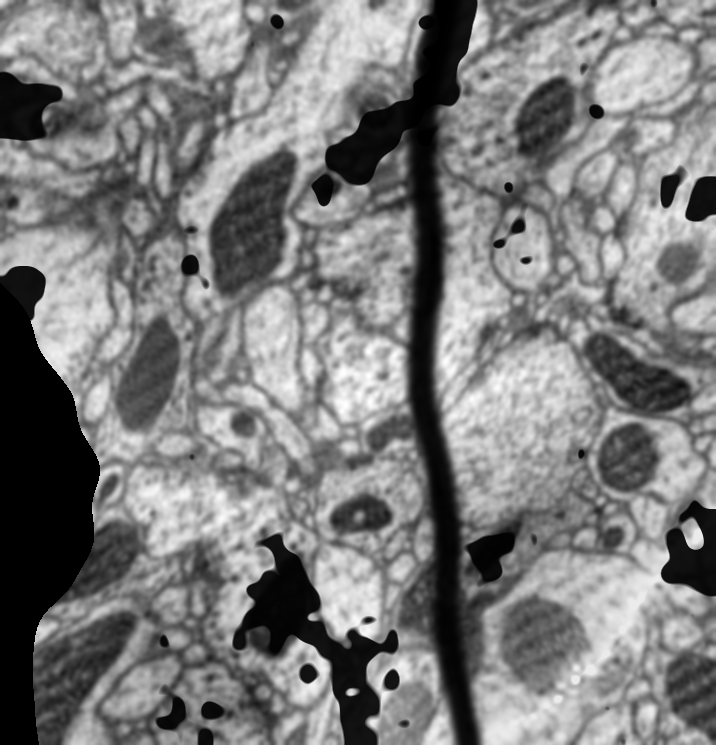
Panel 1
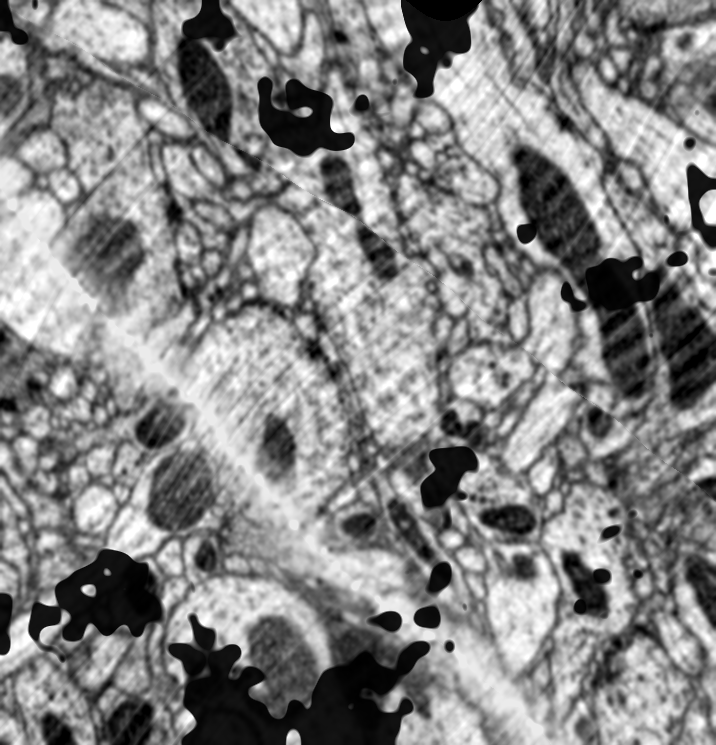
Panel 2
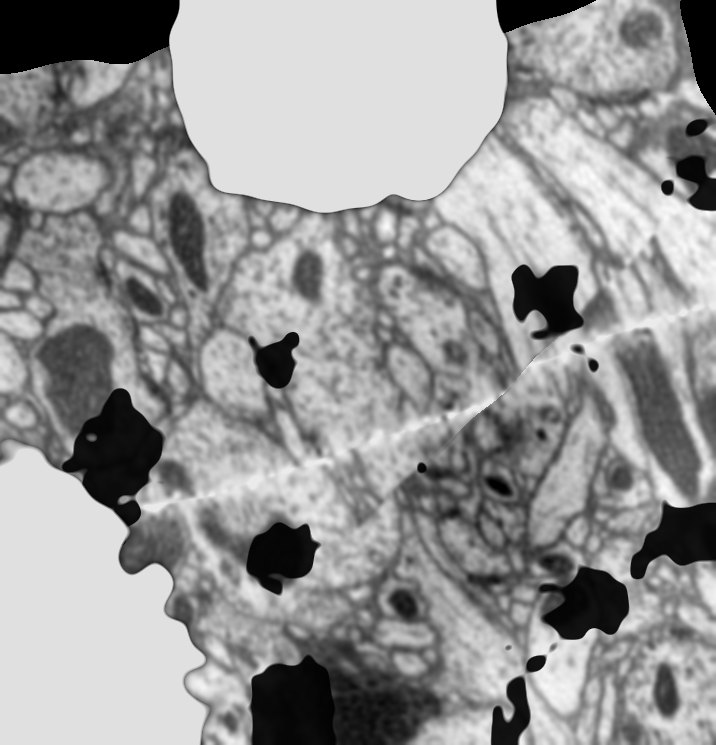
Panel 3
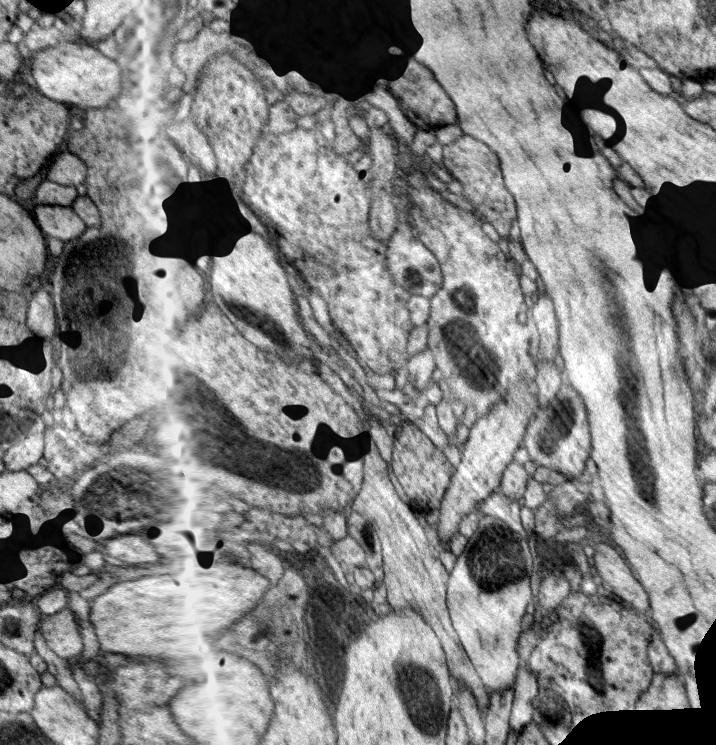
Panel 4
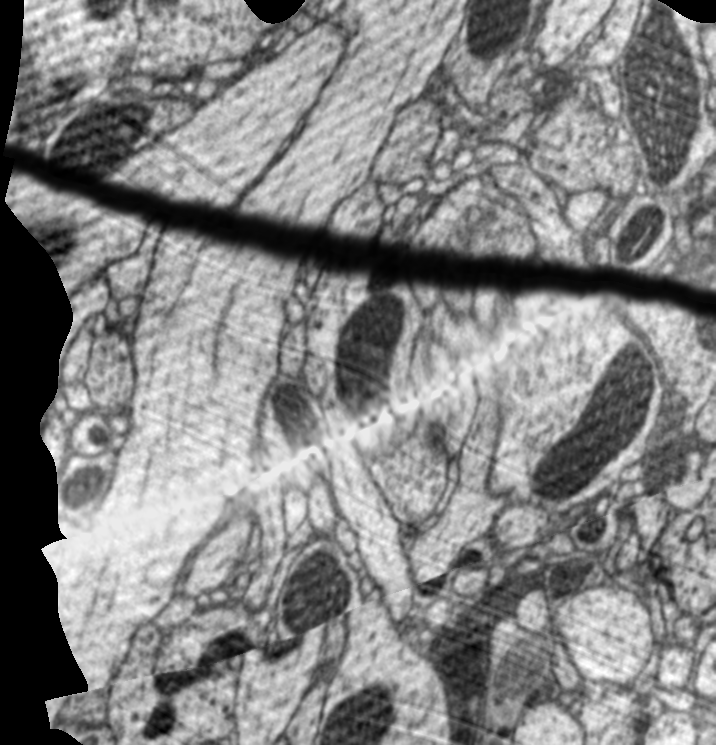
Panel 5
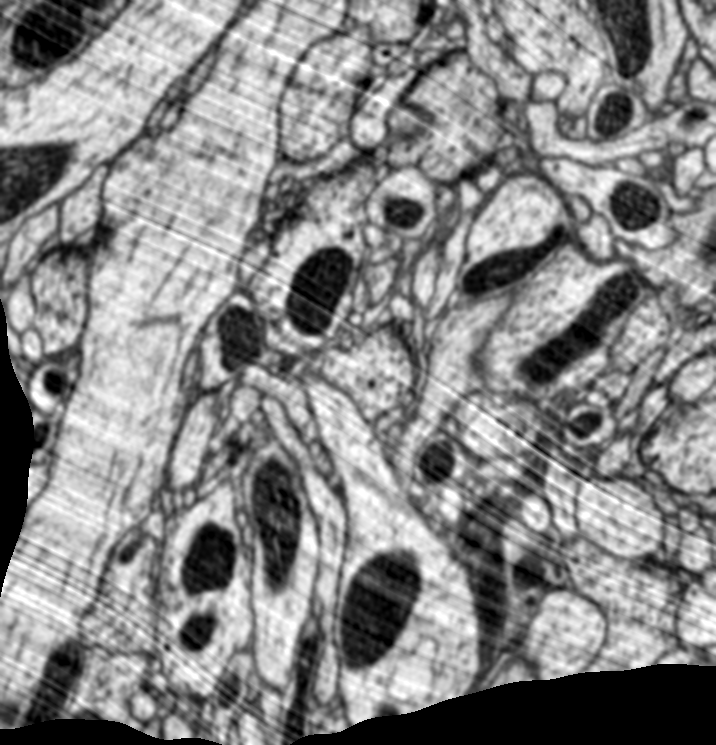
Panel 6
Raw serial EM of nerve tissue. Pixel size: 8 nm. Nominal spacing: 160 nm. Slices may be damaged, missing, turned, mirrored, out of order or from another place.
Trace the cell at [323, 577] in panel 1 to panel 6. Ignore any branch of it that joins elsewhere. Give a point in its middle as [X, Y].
[284, 545]

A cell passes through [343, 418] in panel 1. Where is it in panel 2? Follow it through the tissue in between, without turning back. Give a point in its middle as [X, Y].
[492, 375]

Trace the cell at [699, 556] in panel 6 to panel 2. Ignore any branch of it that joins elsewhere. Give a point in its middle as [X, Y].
[132, 672]

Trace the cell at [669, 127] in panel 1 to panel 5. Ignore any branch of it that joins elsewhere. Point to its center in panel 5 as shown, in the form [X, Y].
[581, 209]

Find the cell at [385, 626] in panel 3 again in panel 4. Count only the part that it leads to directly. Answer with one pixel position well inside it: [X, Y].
[348, 551]

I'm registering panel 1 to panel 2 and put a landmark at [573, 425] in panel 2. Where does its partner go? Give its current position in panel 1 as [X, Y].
[288, 431]

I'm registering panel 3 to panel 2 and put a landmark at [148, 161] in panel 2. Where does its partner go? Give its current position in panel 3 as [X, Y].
[112, 282]

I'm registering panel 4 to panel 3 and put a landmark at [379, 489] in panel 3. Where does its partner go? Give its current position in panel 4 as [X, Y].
[384, 390]

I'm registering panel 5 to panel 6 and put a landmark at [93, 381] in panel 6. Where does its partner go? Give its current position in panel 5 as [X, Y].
[157, 439]

